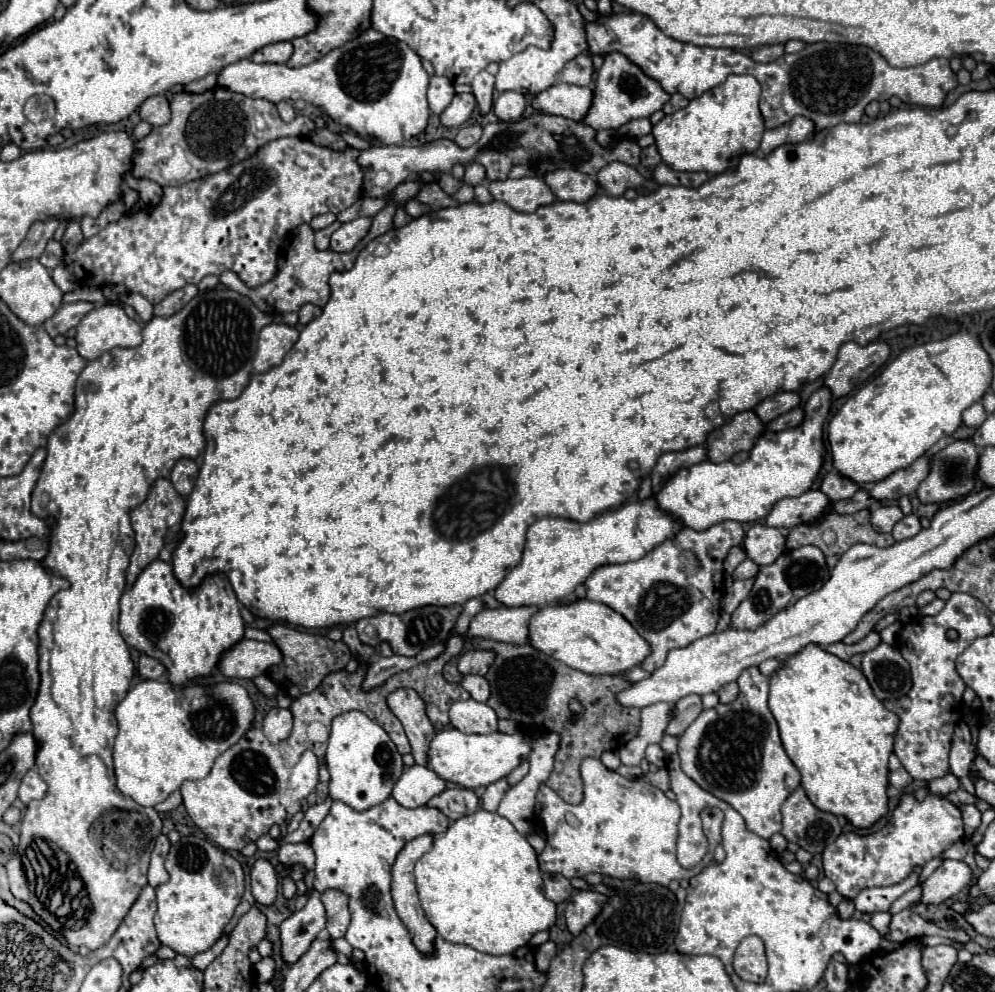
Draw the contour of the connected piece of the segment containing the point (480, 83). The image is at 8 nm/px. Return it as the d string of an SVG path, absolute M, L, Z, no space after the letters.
M480 71L472 81L472 93L478 101L478 111L482 117L488 115L492 107L492 91L494 91L494 77L486 71Z

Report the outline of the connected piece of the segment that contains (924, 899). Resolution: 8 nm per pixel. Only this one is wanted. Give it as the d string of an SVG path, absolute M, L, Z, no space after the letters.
M944 861L924 883L920 903L938 905L970 885L972 871L964 861Z

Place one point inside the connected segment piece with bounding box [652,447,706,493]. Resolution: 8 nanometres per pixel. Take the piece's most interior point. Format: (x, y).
(668, 463)

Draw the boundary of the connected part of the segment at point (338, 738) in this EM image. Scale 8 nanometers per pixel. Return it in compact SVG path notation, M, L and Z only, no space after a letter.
M348 711L332 721L326 765L330 771L330 797L356 811L364 811L390 797L390 791L402 773L402 755L378 723L360 711Z

